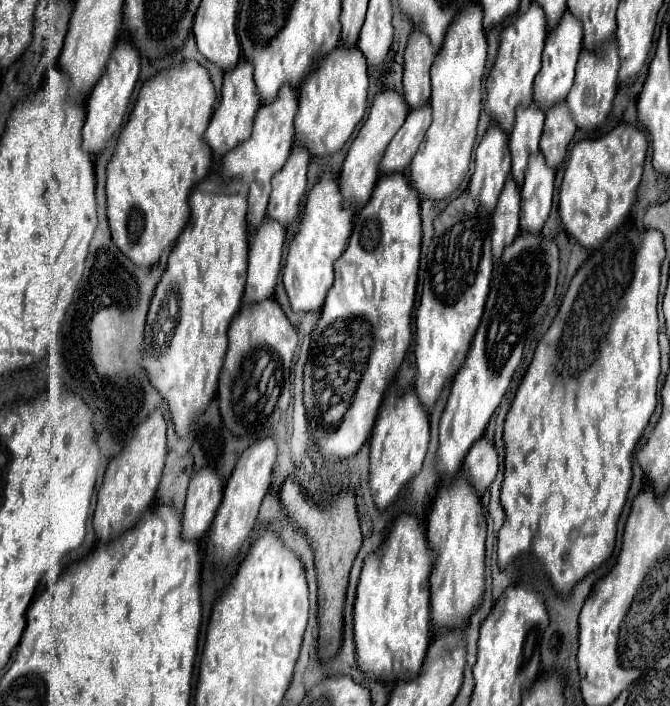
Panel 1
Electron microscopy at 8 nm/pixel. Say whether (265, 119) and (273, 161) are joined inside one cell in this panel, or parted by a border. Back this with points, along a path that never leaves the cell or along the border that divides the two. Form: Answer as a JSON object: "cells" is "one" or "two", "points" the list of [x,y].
{"cells":"one","points":[[267,151]]}

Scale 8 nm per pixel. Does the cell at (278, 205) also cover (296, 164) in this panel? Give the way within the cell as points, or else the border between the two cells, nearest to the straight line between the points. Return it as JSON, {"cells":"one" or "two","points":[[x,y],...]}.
{"cells":"one","points":[[283,197]]}

